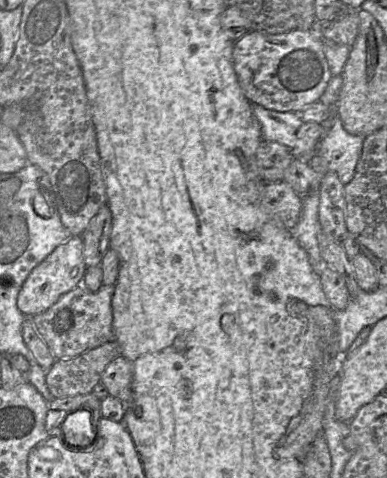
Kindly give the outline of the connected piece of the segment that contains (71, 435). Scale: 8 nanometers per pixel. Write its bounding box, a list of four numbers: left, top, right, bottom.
[61,411,96,448]

